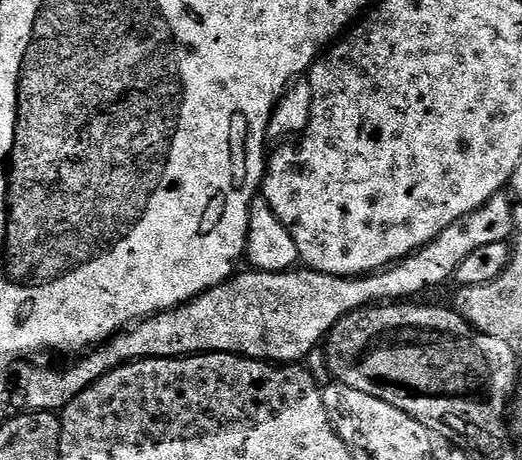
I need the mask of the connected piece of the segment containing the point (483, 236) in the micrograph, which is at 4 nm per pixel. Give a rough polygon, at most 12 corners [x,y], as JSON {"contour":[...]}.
{"contour":[[489,201],[364,277],[239,272],[127,325],[67,369],[26,363],[61,411],[131,361],[302,363],[344,315],[449,282],[506,241]]}

